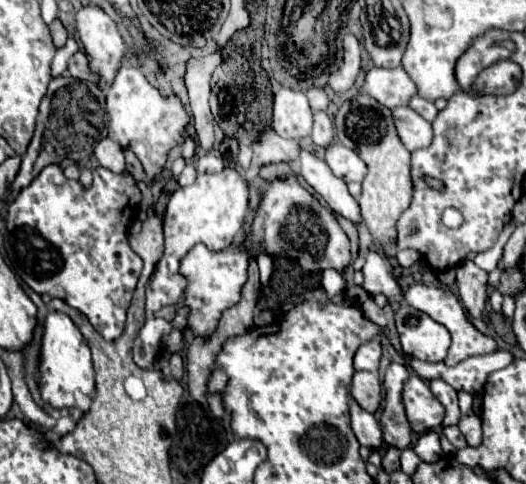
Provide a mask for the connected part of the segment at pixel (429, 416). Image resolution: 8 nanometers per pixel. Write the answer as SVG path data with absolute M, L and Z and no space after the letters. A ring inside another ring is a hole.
M412 375L404 385L404 407L414 433L426 433L442 425L444 407L432 395L428 383L418 375Z

